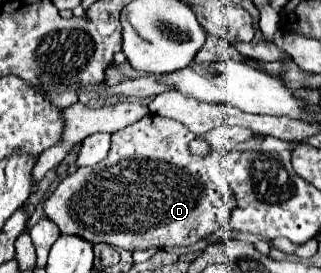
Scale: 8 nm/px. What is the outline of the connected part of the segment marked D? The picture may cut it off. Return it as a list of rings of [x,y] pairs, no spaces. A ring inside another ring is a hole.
[[[149,114],[111,136],[111,150],[105,160],[95,166],[77,168],[73,174],[63,178],[57,190],[47,198],[45,214],[57,222],[61,234],[77,234],[91,244],[107,242],[129,252],[197,244],[199,240],[205,240],[219,232],[233,214],[231,207],[235,206],[237,198],[227,182],[223,158],[235,150],[237,144],[247,142],[255,136],[259,134],[241,126],[215,128],[205,134],[205,140],[211,146],[211,154],[205,158],[193,158],[189,154],[189,142],[195,136],[175,120]]]

